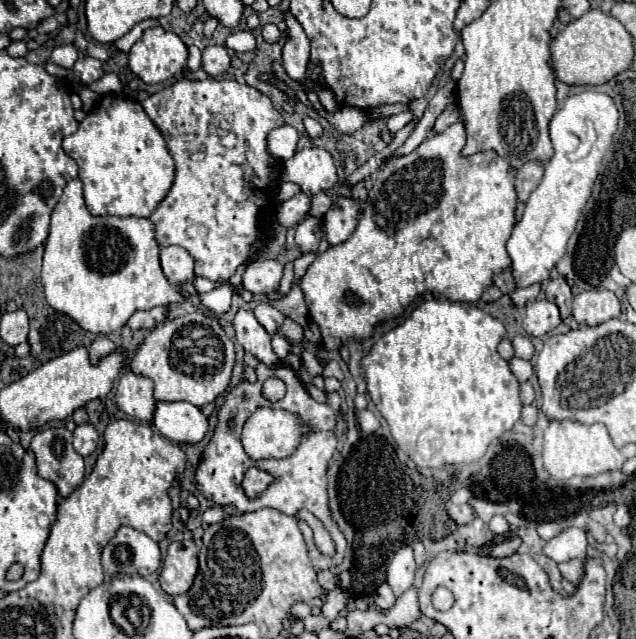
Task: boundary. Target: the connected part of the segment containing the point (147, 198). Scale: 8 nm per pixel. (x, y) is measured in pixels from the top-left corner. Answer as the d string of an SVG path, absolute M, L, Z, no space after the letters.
M106 94L98 108L88 112L88 116L80 122L80 128L66 136L64 152L72 156L80 168L80 182L84 184L84 200L92 216L144 216L150 218L150 214L158 208L160 200L168 194L168 188L172 188L174 180L174 160L164 144L162 132L152 124L144 108L138 100L130 100L124 96Z

